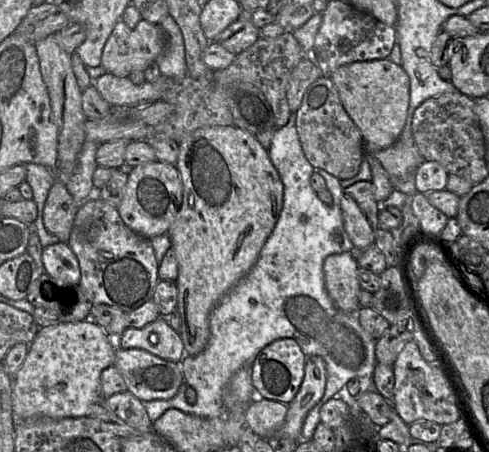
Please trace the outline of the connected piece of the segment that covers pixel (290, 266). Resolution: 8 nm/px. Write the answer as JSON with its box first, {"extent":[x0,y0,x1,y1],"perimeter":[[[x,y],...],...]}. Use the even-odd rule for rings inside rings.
{"extent":[143,113,377,423],"perimeter":[[[291,113],[288,123],[281,127],[276,128],[273,133],[271,146],[268,150],[268,154],[270,157],[271,162],[273,163],[274,167],[276,168],[277,172],[280,175],[280,178],[283,183],[283,207],[278,218],[278,221],[271,233],[271,235],[266,240],[259,257],[252,267],[252,269],[221,299],[218,305],[214,308],[210,316],[210,337],[207,346],[205,349],[195,356],[185,355],[184,358],[181,360],[181,369],[183,372],[184,383],[181,384],[178,392],[176,395],[168,400],[151,400],[151,401],[143,401],[144,408],[146,409],[147,415],[152,423],[154,423],[160,416],[162,416],[165,411],[169,409],[178,409],[181,412],[186,414],[204,417],[204,418],[218,418],[224,415],[224,406],[223,406],[223,399],[222,393],[223,389],[230,380],[230,378],[244,366],[252,365],[255,358],[258,354],[269,344],[272,342],[282,339],[282,338],[292,338],[294,339],[298,345],[300,346],[302,352],[306,357],[311,356],[319,356],[321,357],[326,365],[327,371],[327,381],[326,385],[327,389],[323,395],[323,398],[320,400],[320,403],[326,403],[329,399],[333,398],[337,395],[342,388],[352,379],[358,379],[360,381],[360,394],[366,391],[377,391],[376,387],[373,383],[372,376],[377,364],[376,354],[375,354],[375,345],[376,341],[371,336],[369,336],[359,321],[359,312],[342,312],[338,310],[332,300],[330,299],[324,283],[324,274],[323,274],[323,263],[327,256],[332,254],[340,254],[344,252],[356,252],[354,250],[354,246],[346,233],[344,226],[343,226],[343,219],[341,215],[341,208],[340,205],[336,205],[332,203],[332,205],[327,205],[323,203],[315,191],[313,190],[310,184],[311,175],[314,173],[315,168],[309,163],[307,158],[304,155],[302,150],[302,146],[299,140],[298,132],[296,129],[296,114]],[[187,386],[192,387],[195,389],[197,394],[197,399],[194,404],[189,404],[185,397],[185,391]]]}

